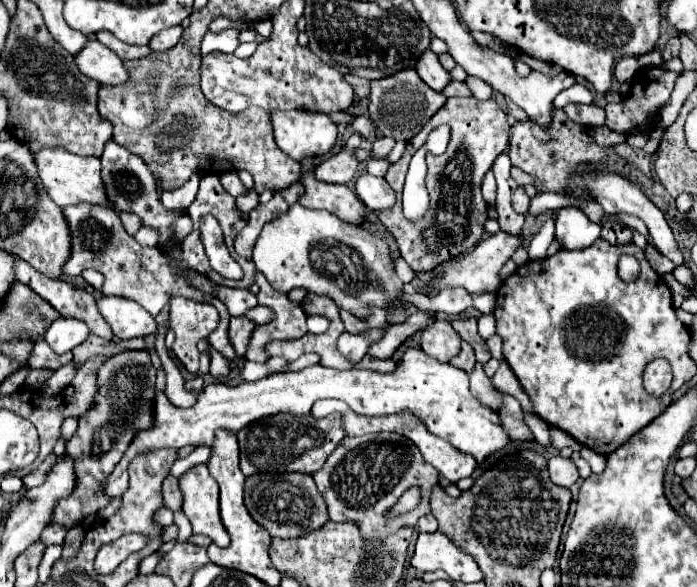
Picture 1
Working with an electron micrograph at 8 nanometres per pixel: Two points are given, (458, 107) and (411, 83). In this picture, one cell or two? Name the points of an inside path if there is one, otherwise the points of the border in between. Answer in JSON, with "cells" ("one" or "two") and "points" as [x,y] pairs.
{"cells":"two","points":[[407,141],[412,140],[412,137],[416,136],[421,131],[421,128],[423,128],[423,126],[425,126],[425,124],[445,105],[447,97]]}

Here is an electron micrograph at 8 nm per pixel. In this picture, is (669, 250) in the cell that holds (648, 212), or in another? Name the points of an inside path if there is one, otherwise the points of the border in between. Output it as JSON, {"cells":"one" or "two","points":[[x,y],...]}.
{"cells":"one","points":[[663,231]]}

